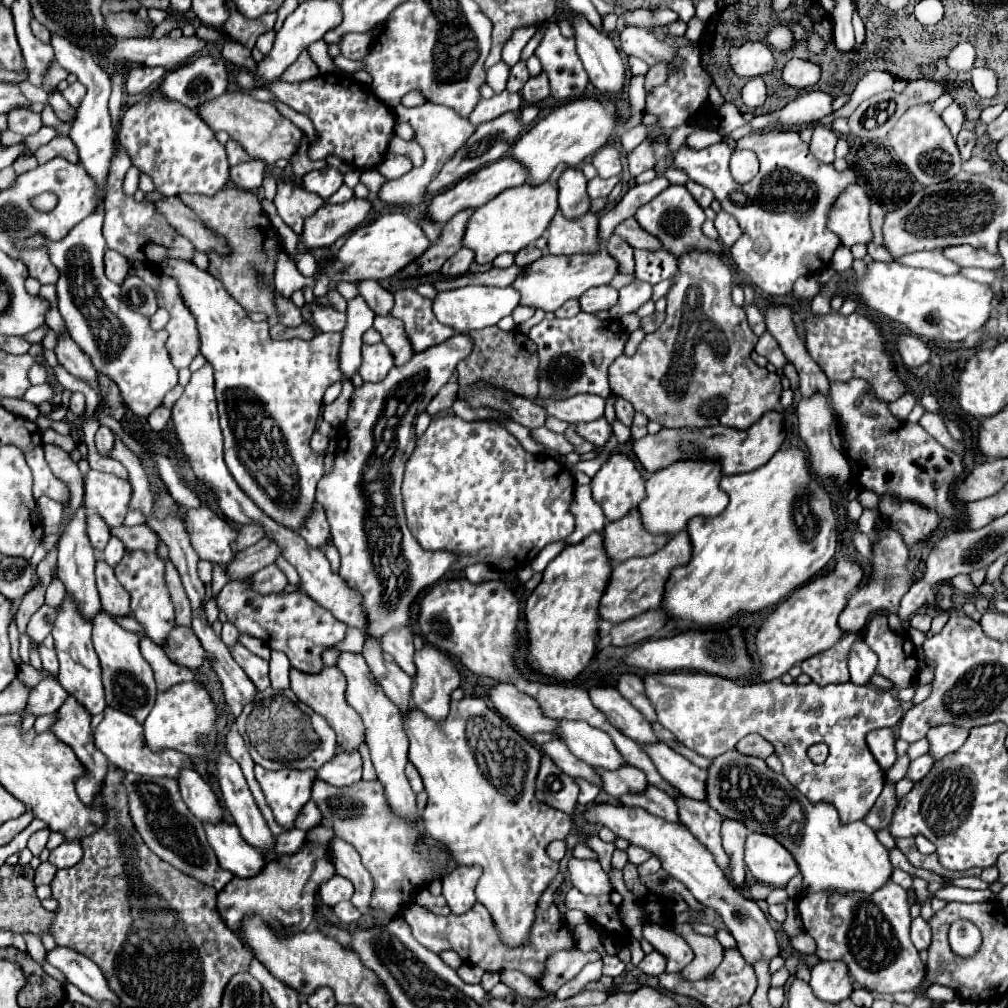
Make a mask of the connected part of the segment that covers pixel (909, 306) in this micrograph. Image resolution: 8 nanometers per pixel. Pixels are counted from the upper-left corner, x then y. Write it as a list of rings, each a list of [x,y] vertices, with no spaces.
[[[873,262],[863,280],[851,286],[867,308],[905,324],[913,334],[937,338],[943,342],[961,342],[969,334],[981,330],[993,316],[995,292],[989,286],[973,282],[961,274],[943,276],[931,270],[909,268],[903,264]]]

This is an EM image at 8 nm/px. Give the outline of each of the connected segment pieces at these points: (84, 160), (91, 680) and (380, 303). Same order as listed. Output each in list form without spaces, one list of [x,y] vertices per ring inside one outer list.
[[[51,34],[51,42],[49,44],[55,50],[57,62],[65,70],[69,70],[71,74],[75,74],[79,78],[79,82],[87,88],[87,96],[83,98],[81,106],[77,108],[75,120],[71,122],[69,138],[79,148],[81,164],[89,172],[89,176],[97,182],[97,186],[99,186],[99,198],[103,200],[103,184],[105,184],[109,160],[111,160],[111,154],[113,154],[113,128],[111,128],[111,116],[109,116],[109,108],[107,108],[107,100],[111,96],[111,80],[109,80],[109,74],[101,68],[101,64],[99,64],[97,58],[93,58],[91,54],[87,54],[87,50],[83,50],[81,46],[75,46],[73,42],[67,42],[67,38],[59,38],[59,34]]]
[[[65,594],[63,602],[59,604],[59,614],[55,616],[55,626],[51,630],[51,636],[55,640],[55,652],[59,658],[59,682],[63,688],[75,696],[91,714],[99,714],[105,710],[105,692],[101,682],[101,666],[97,660],[97,654],[93,650],[91,642],[91,622],[79,614],[71,594]]]
[[[365,280],[359,284],[359,292],[365,298],[365,302],[369,304],[371,310],[375,310],[375,314],[387,316],[395,304],[393,294],[389,290],[385,290],[377,280]]]

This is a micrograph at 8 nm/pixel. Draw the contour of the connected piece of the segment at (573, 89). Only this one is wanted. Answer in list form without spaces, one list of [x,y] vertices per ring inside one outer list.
[[[545,22],[541,28],[543,40],[535,50],[535,56],[549,78],[551,96],[559,102],[579,98],[585,92],[589,78],[575,50],[575,38],[563,38],[555,22]]]

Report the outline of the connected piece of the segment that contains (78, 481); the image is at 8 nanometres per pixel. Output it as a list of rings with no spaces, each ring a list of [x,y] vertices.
[[[45,444],[45,460],[51,468],[51,472],[63,480],[63,484],[67,484],[71,498],[69,498],[69,514],[73,514],[81,504],[83,504],[83,474],[77,468],[77,464],[71,460],[71,456],[61,450],[59,446],[53,444]]]

